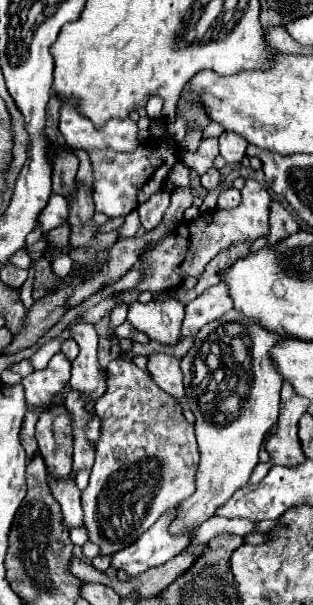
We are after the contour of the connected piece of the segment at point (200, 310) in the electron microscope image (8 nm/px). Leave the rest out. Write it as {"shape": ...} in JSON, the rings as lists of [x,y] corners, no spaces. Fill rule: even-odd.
{"shape":[[[218,283],[212,289],[206,289],[200,297],[196,297],[192,303],[186,305],[182,337],[194,337],[194,333],[202,325],[224,315],[228,309],[232,309],[232,299],[228,295],[226,283]]]}

